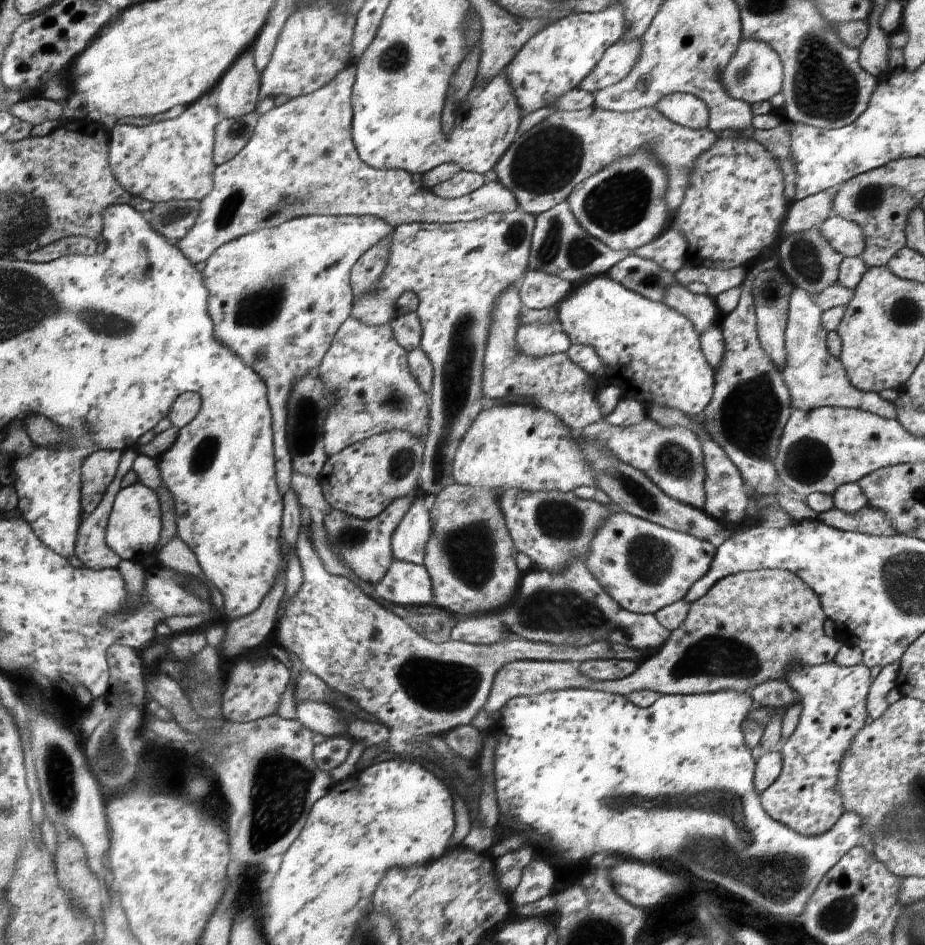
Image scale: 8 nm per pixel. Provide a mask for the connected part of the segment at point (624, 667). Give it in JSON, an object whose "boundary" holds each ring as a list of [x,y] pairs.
{"boundary":[[[596,659],[581,662],[581,673],[591,681],[615,681],[636,672],[640,663],[622,659]]]}

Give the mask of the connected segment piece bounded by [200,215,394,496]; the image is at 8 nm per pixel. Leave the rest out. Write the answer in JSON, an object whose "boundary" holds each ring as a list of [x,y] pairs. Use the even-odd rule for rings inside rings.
{"boundary":[[[306,215],[290,219],[283,222],[276,228],[269,228],[259,230],[252,233],[246,233],[238,237],[234,241],[228,241],[222,245],[203,265],[201,265],[200,272],[204,275],[204,282],[206,282],[206,288],[210,290],[209,298],[209,310],[210,316],[214,322],[214,334],[216,338],[228,347],[235,355],[238,355],[250,368],[257,371],[262,380],[266,382],[268,386],[268,399],[269,405],[272,410],[273,419],[273,434],[274,434],[274,450],[277,459],[276,464],[276,480],[280,484],[280,492],[283,494],[291,488],[292,476],[292,459],[288,450],[287,438],[286,438],[286,417],[287,417],[287,402],[290,398],[290,391],[294,389],[294,383],[298,382],[304,375],[310,372],[316,372],[321,366],[322,360],[324,360],[325,354],[328,352],[330,345],[333,344],[333,338],[336,336],[336,332],[345,324],[345,321],[350,317],[354,306],[354,294],[352,291],[352,282],[350,280],[353,266],[357,264],[358,260],[364,256],[365,252],[377,245],[384,237],[390,236],[394,228],[381,218],[376,218],[368,215]]]}

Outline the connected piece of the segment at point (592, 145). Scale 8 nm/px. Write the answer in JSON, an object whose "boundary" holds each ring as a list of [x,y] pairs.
{"boundary":[[[594,104],[577,111],[556,109],[522,136],[516,135],[493,170],[497,180],[516,197],[518,210],[536,216],[564,201],[577,185],[593,174],[645,147],[653,151],[668,170],[665,201],[668,214],[674,216],[689,188],[698,156],[716,145],[717,136],[708,127],[693,129],[676,124],[654,107],[644,107],[629,113],[604,110]]]}

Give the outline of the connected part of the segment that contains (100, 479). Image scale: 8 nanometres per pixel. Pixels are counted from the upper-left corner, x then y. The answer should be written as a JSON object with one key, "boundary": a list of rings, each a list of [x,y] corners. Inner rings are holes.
{"boundary":[[[98,449],[85,458],[82,466],[81,498],[83,512],[86,514],[90,514],[100,504],[121,458],[120,449]]]}

